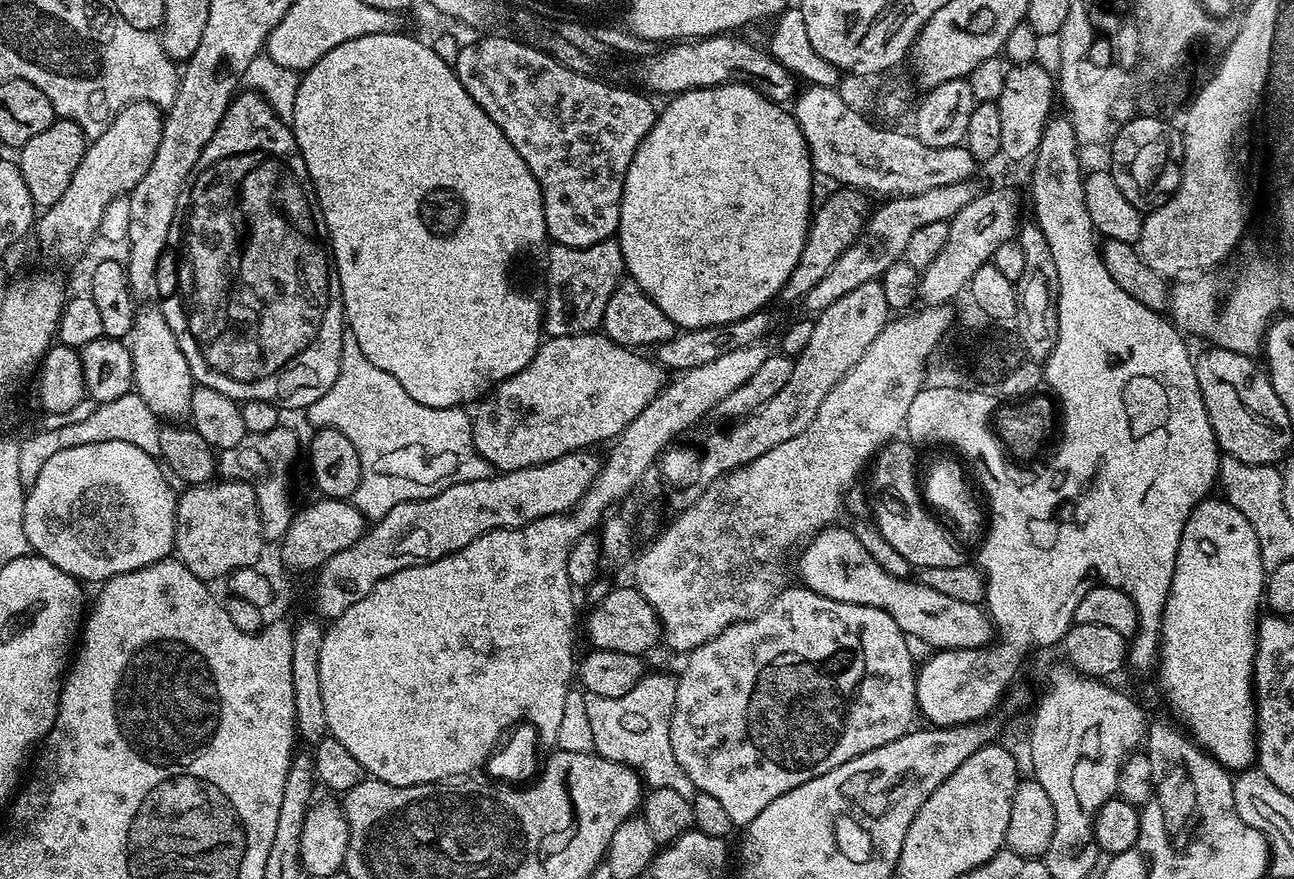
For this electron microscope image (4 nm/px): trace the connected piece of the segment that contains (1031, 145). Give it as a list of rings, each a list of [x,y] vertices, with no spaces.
[[[1012,64],[1006,74],[1006,82],[1002,85],[1002,94],[995,101],[1002,114],[1002,146],[1000,156],[1009,156],[1012,160],[1024,160],[1035,157],[1038,146],[1042,142],[1042,134],[1048,121],[1053,119],[1052,103],[1058,100],[1058,88],[1054,76],[1040,65]]]

